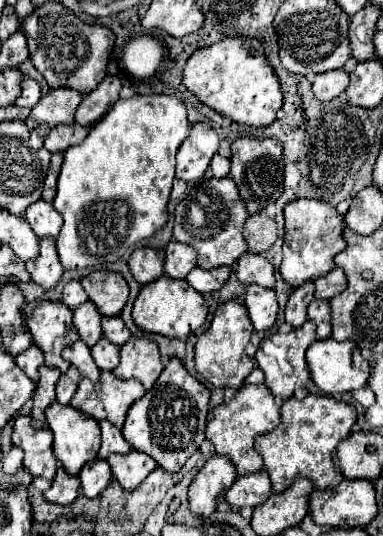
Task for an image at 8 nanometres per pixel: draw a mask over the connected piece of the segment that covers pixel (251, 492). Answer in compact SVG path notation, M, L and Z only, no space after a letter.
M262 470L260 474L250 474L248 478L236 478L232 488L226 494L226 502L232 510L240 510L244 506L260 506L272 494L270 478Z

